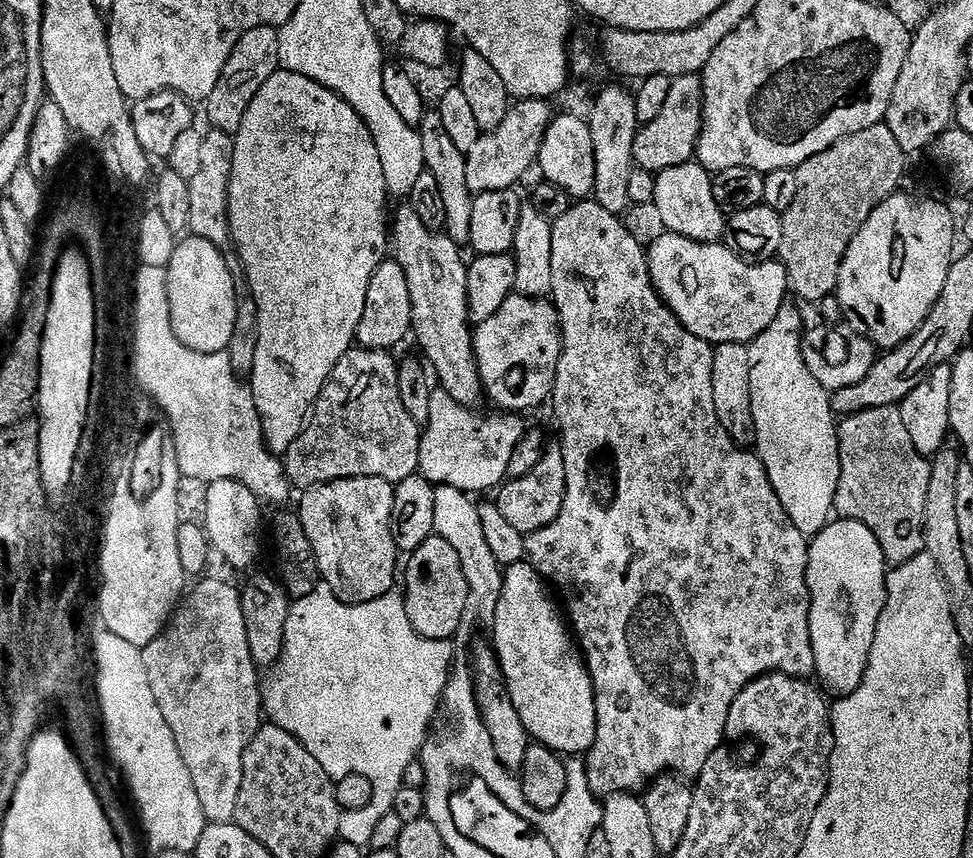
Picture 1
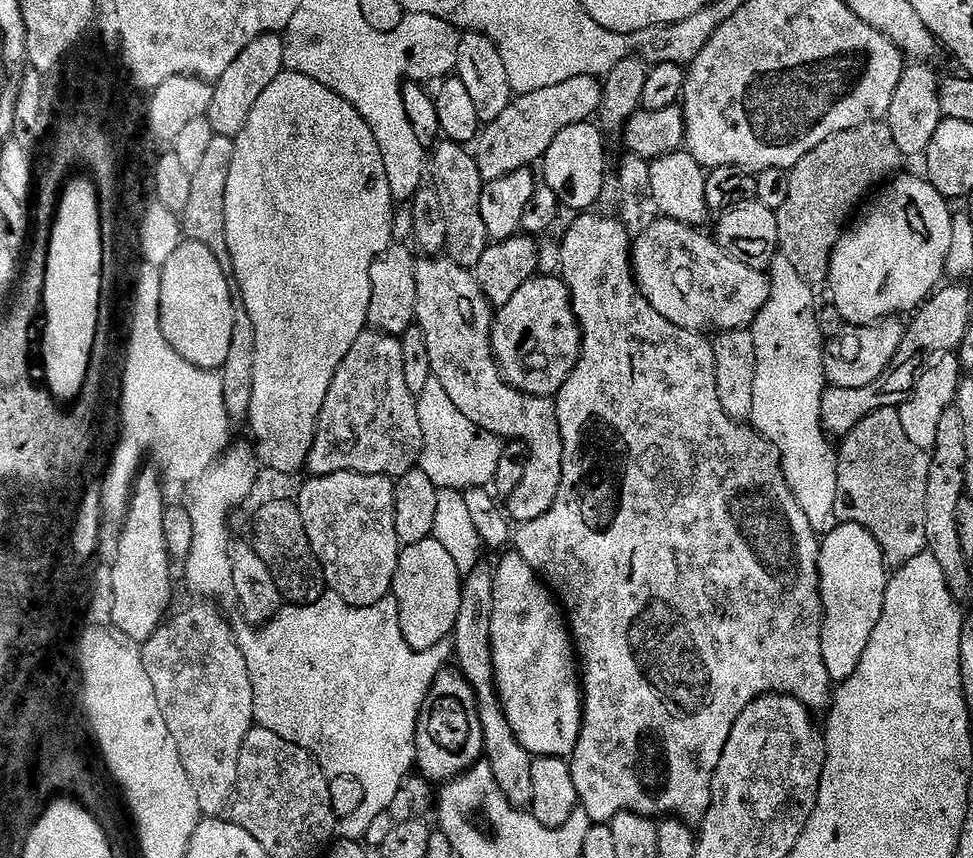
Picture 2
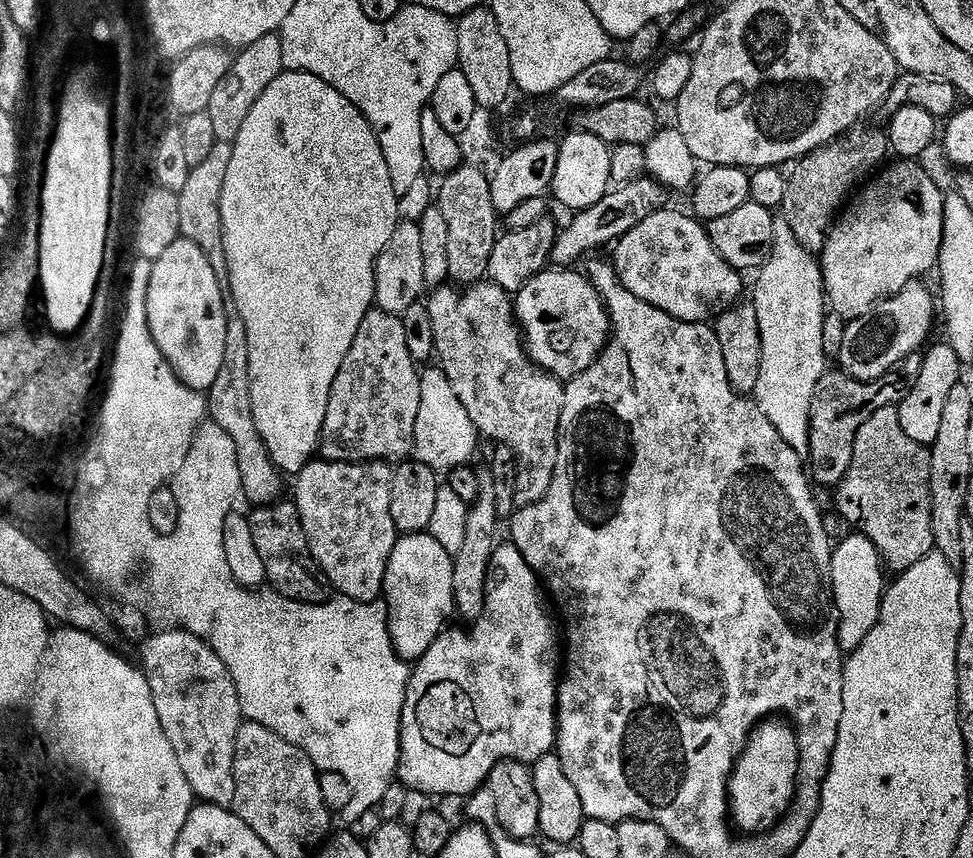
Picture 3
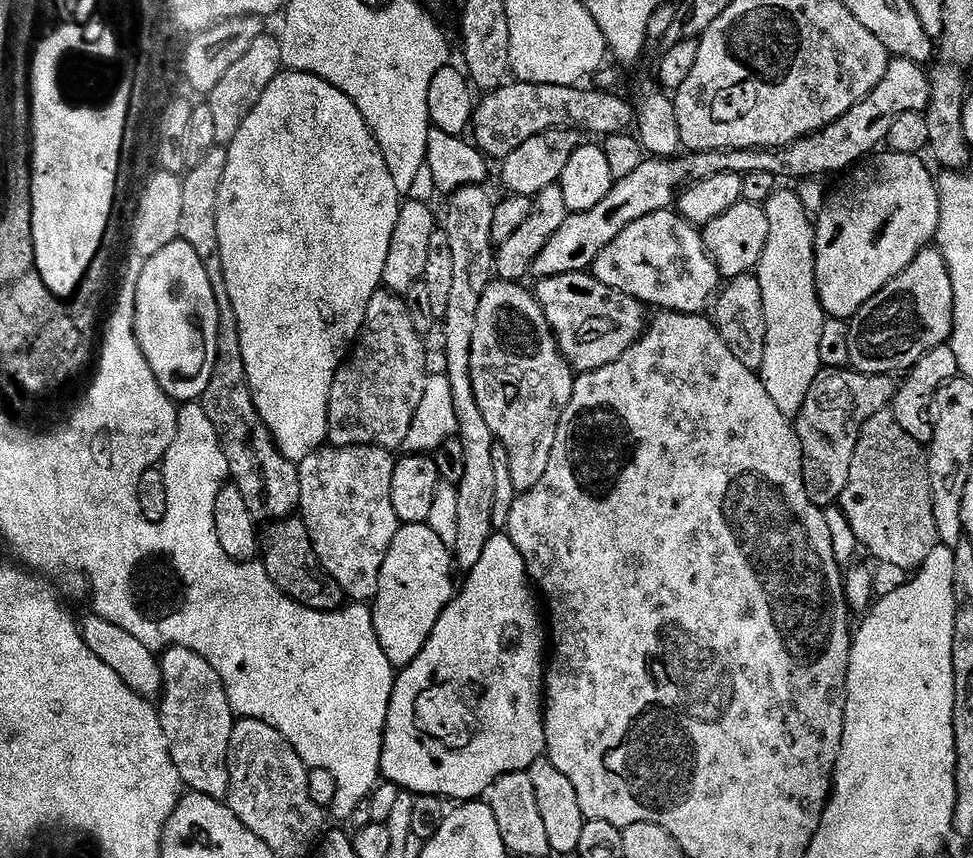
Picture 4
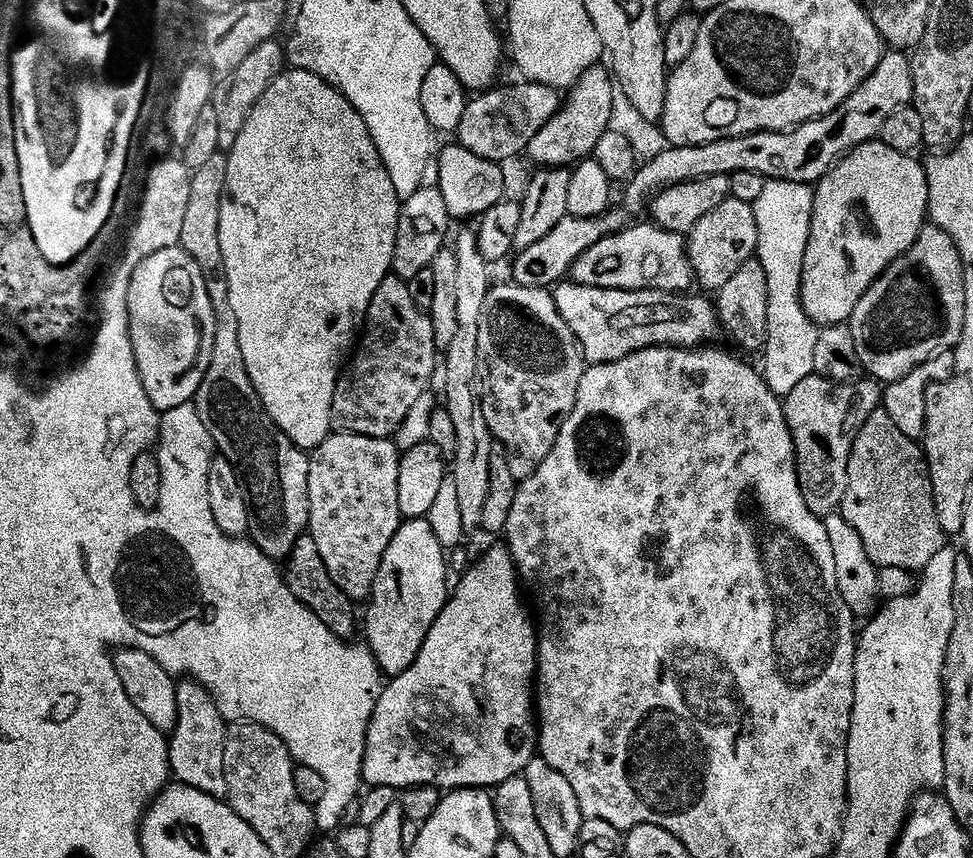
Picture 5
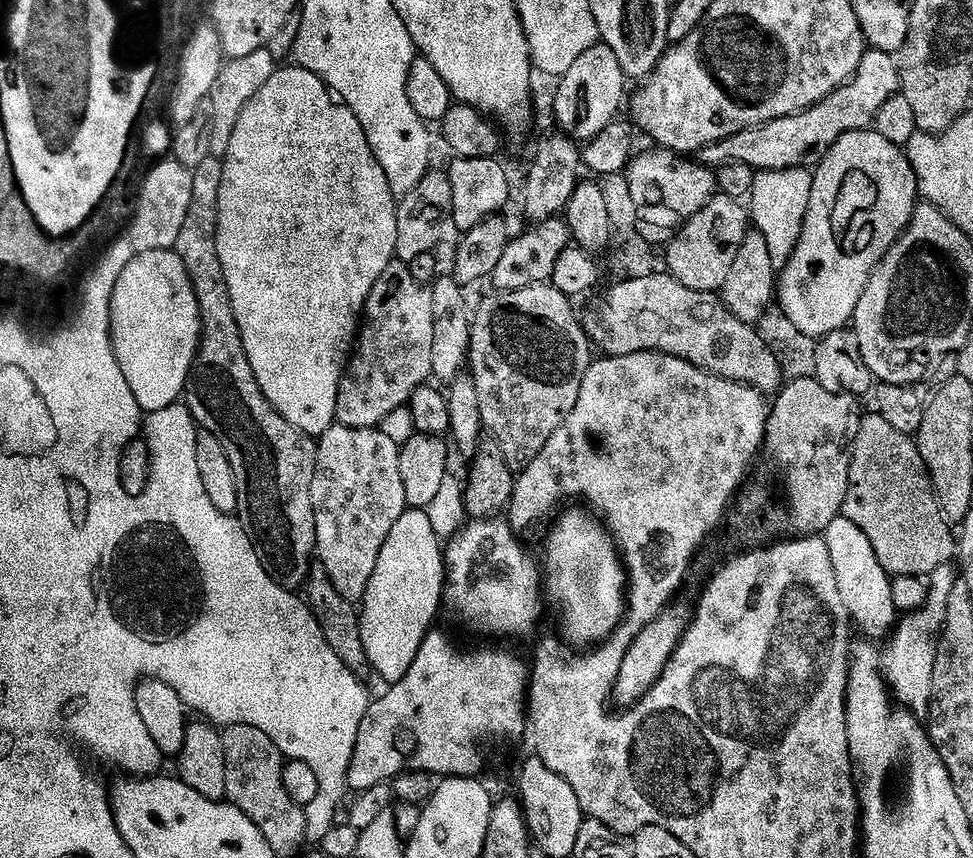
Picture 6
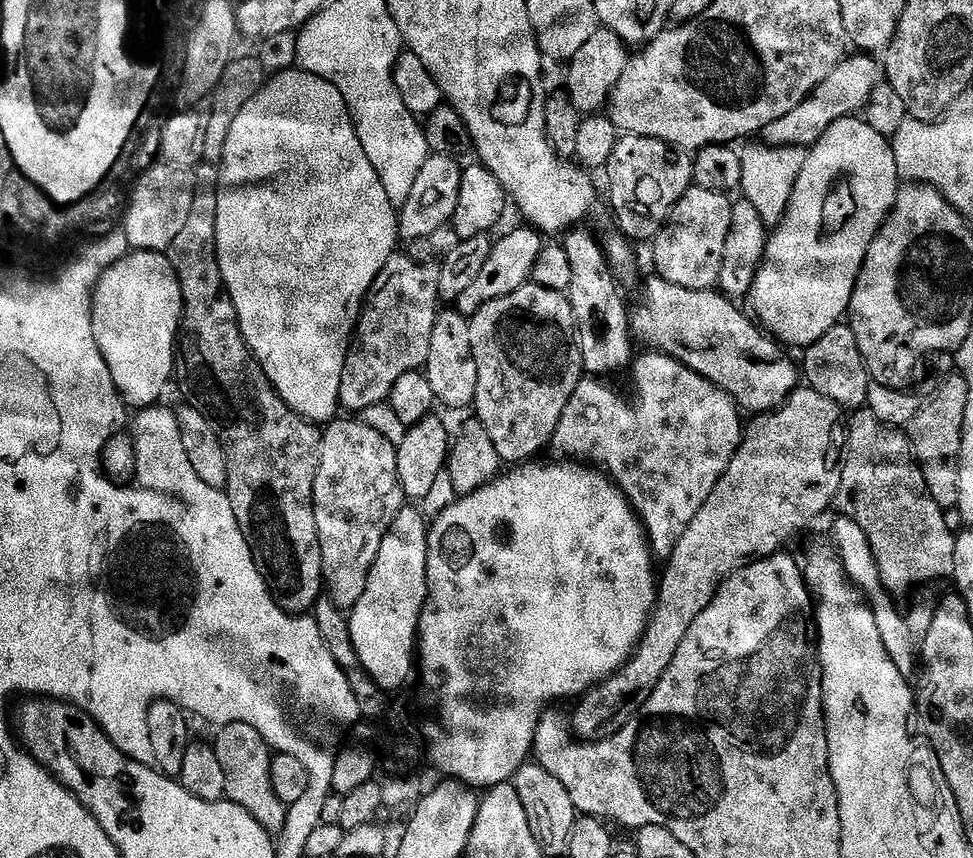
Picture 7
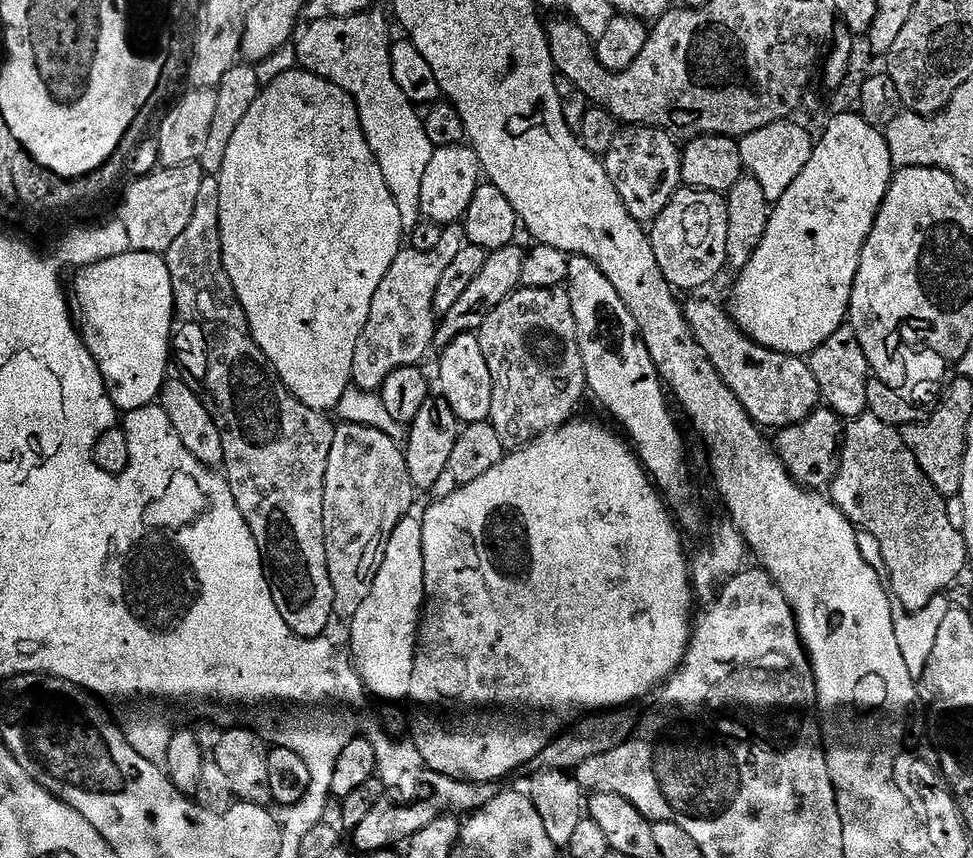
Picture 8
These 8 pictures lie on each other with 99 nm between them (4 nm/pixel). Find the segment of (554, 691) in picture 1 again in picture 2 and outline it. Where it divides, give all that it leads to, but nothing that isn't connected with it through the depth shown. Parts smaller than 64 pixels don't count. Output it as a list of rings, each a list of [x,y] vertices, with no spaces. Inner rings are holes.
[[[514,550],[503,553],[504,561],[495,565],[494,575],[494,622],[492,623],[492,657],[494,658],[494,670],[496,671],[496,690],[500,693],[500,701],[504,707],[506,718],[514,730],[514,734],[526,751],[533,756],[563,756],[571,757],[574,746],[578,746],[578,734],[582,730],[582,718],[584,717],[584,694],[582,691],[582,672],[578,667],[578,653],[572,639],[572,633],[568,627],[566,613],[558,603],[553,591],[547,584],[543,583],[531,566]]]

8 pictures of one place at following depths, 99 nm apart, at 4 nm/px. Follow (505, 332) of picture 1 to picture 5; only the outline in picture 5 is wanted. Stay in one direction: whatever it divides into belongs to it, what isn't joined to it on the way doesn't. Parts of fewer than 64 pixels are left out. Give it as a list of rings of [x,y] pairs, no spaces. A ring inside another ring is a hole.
[[[561,282],[555,285],[552,297],[558,306],[558,314],[562,314],[562,318],[566,318],[566,326],[570,326],[570,330],[574,334],[574,338],[580,344],[580,350],[584,354],[584,359],[589,365],[609,364],[610,362],[618,362],[622,358],[626,358],[635,352],[641,352],[647,348],[699,348],[707,345],[716,335],[721,335],[722,325],[720,323],[720,315],[716,312],[715,303],[707,295],[692,296],[693,294],[685,294],[683,292],[663,292],[657,288],[643,288],[642,290],[622,290],[621,288],[595,288],[594,286],[582,286],[581,284],[573,284],[571,282]]]

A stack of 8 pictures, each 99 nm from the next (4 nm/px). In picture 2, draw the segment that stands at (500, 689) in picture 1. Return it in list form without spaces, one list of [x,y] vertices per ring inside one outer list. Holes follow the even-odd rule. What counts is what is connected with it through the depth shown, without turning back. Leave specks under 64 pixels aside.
[[[480,563],[473,572],[467,573],[463,577],[460,589],[462,590],[462,606],[458,606],[458,622],[456,629],[452,631],[450,643],[454,649],[454,660],[458,665],[460,674],[468,681],[472,691],[476,693],[476,705],[478,706],[478,716],[482,722],[482,734],[484,735],[484,751],[487,763],[492,766],[494,778],[498,778],[498,786],[502,786],[502,792],[506,798],[517,806],[531,805],[534,798],[532,781],[532,761],[530,755],[522,746],[510,726],[510,722],[504,713],[504,707],[500,701],[500,693],[496,690],[496,671],[494,670],[494,658],[492,657],[492,623],[494,622],[494,582],[496,577],[491,567],[487,568],[487,563]]]

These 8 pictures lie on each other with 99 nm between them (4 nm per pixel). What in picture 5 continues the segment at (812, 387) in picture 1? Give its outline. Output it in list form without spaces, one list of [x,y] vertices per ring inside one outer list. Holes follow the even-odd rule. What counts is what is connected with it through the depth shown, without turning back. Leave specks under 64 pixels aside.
[[[769,180],[762,186],[758,202],[752,205],[754,222],[758,222],[758,246],[755,259],[766,270],[766,322],[768,341],[762,359],[764,381],[774,395],[788,396],[802,378],[813,375],[814,349],[818,346],[820,328],[802,306],[802,266],[806,262],[806,246],[810,242],[810,226],[814,214],[813,185],[802,182]]]

